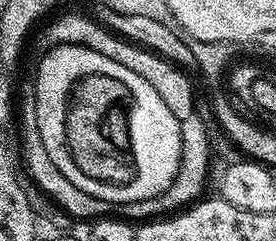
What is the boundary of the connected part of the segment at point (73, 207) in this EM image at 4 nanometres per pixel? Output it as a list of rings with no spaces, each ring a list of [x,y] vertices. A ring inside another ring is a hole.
[[[28,79],[28,81],[19,82],[18,85],[18,121],[20,117],[20,137],[24,140],[24,157],[22,153],[22,165],[30,176],[31,184],[38,186],[44,194],[47,195],[58,207],[62,207],[68,213],[68,216],[77,222],[84,221],[87,217],[91,219],[111,219],[113,221],[126,221],[129,223],[147,223],[157,219],[163,219],[169,215],[175,215],[191,206],[193,203],[201,200],[205,196],[204,188],[208,185],[208,172],[212,169],[212,141],[208,138],[208,133],[204,129],[199,129],[196,125],[185,124],[181,128],[182,135],[182,155],[180,156],[180,166],[178,167],[178,175],[174,175],[174,183],[170,183],[170,187],[166,187],[166,191],[162,191],[162,195],[158,195],[154,199],[142,199],[138,203],[110,203],[106,199],[98,199],[94,195],[86,195],[86,191],[82,191],[82,187],[74,187],[74,183],[70,183],[70,179],[66,179],[66,175],[62,175],[62,171],[58,171],[58,167],[54,167],[54,159],[50,159],[50,155],[46,155],[46,147],[42,147],[42,135],[38,135],[38,123],[36,122],[36,82]]]

